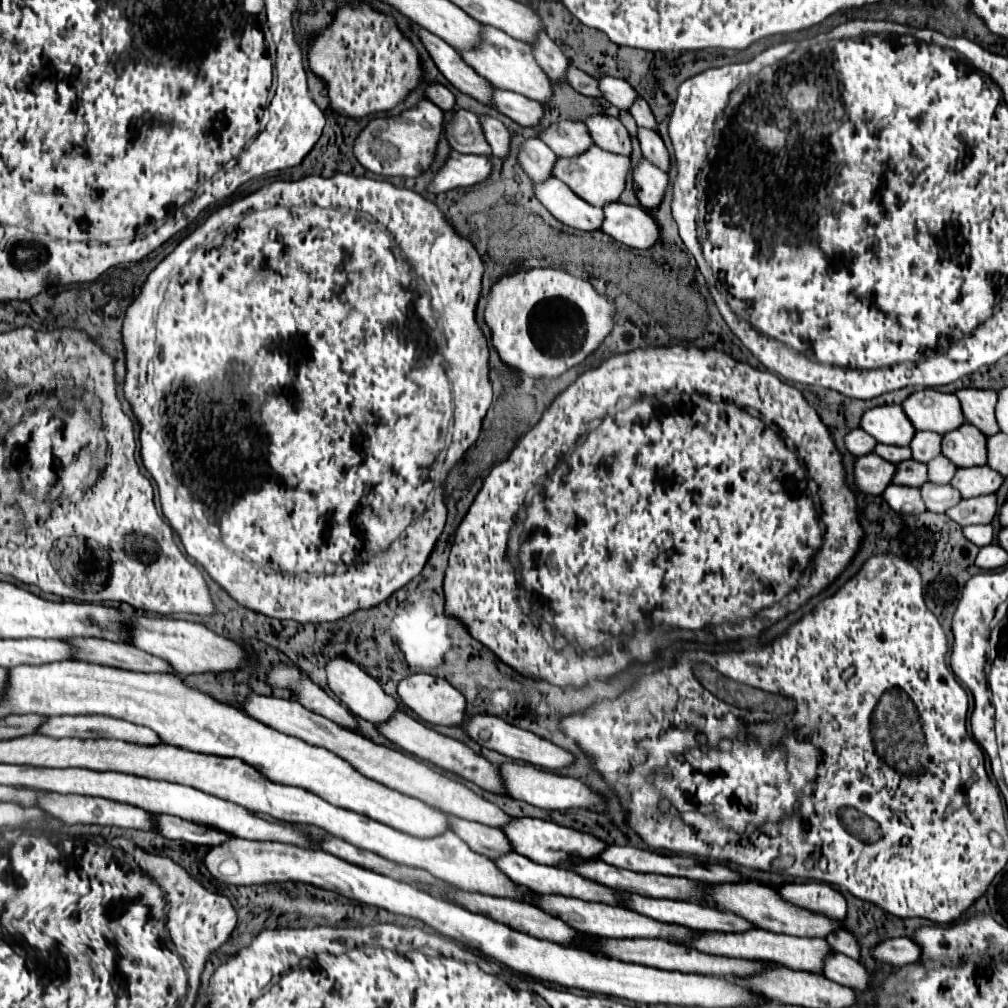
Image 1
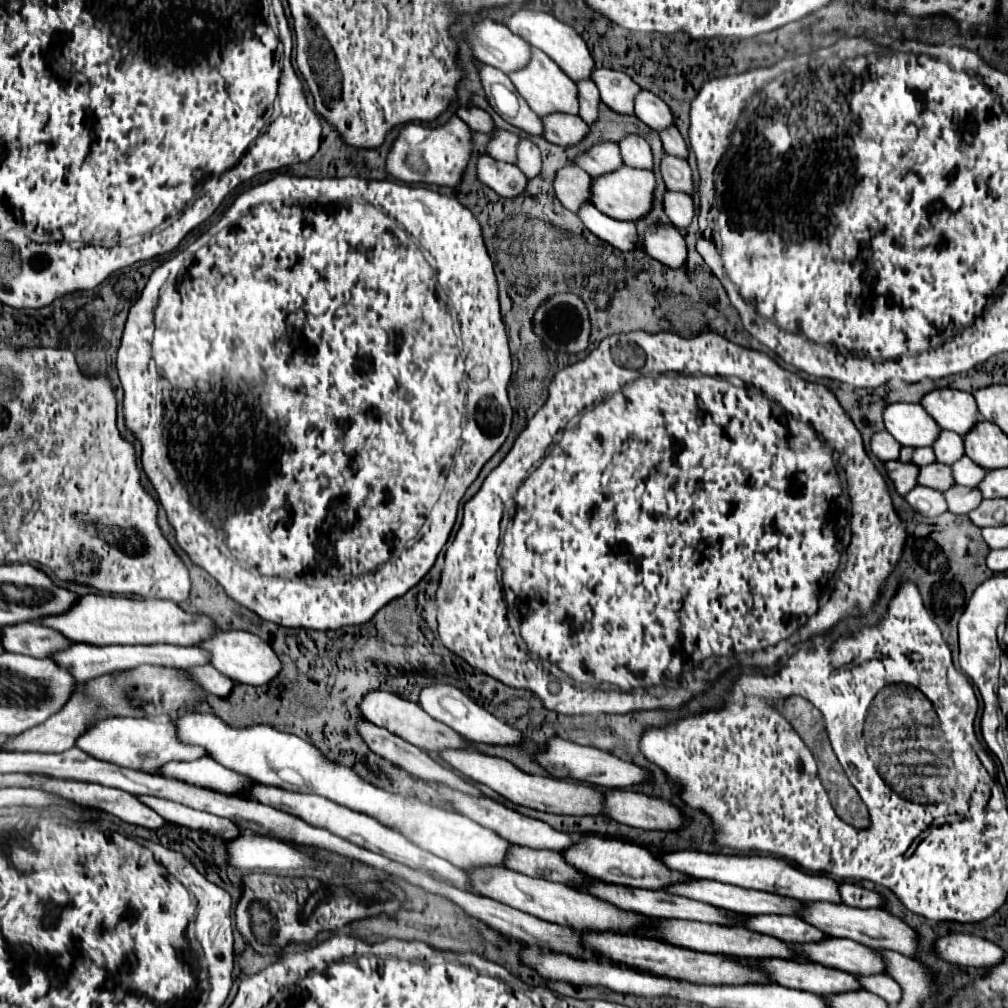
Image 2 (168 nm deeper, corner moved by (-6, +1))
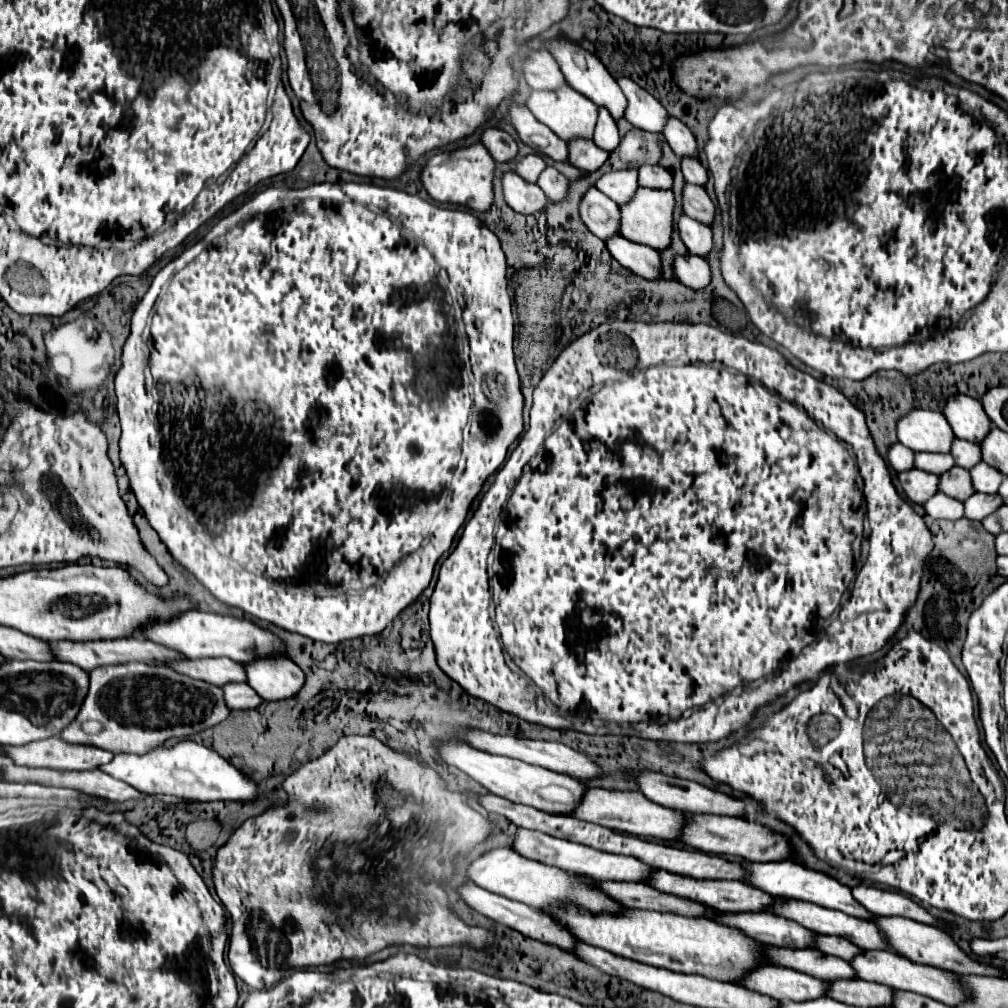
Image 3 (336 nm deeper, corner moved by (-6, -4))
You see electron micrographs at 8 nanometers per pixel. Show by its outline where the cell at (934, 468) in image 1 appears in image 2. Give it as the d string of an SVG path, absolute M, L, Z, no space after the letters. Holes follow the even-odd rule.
M966 455L952 465L952 471L954 471L956 483L966 487L978 487L978 483L982 481L982 475L986 475L986 469L972 463L972 459L966 459Z

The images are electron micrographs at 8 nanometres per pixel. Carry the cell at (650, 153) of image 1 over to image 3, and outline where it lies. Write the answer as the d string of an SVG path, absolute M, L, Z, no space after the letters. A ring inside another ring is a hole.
M684 184L682 188L682 208L688 216L704 222L710 226L712 218L714 218L714 204L708 198L706 190L702 186L696 184Z

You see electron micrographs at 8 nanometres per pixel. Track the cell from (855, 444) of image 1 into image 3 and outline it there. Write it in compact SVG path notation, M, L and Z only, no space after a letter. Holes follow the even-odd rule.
M892 444L888 448L888 464L896 470L896 472L902 472L902 470L910 470L914 468L914 452L902 444Z

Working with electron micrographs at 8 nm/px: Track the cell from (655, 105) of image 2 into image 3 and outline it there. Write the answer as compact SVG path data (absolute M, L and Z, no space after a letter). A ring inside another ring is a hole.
M674 116L666 118L666 124L662 128L662 134L666 138L666 142L670 144L670 148L674 150L676 156L698 156L698 148L696 148L696 140L690 132L688 126L684 126L680 120L676 120Z

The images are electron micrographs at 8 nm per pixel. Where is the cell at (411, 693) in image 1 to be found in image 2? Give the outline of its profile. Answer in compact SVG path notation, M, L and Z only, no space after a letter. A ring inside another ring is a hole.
M432 685L422 689L420 693L420 705L426 713L430 713L436 721L448 725L450 729L458 731L466 739L474 743L486 743L486 745L522 745L524 743L524 733L506 725L504 721L496 719L492 713L488 713L484 707L476 705L470 697L466 697L460 689L452 685Z

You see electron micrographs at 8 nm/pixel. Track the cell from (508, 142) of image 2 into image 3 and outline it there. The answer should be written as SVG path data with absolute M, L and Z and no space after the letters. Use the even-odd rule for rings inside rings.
M528 154L528 156L522 156L516 164L516 174L520 174L524 180L528 182L536 182L538 178L538 172L542 172L544 168L544 160L538 156L538 154Z

